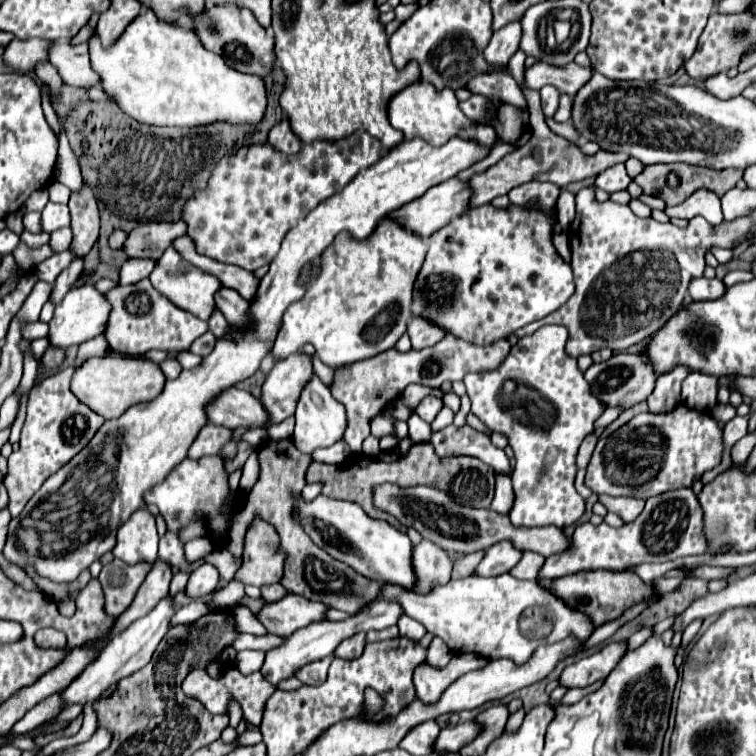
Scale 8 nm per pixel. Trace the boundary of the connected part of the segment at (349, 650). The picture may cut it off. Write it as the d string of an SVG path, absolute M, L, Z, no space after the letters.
M356 633L354 637L348 637L346 641L342 641L336 649L336 655L342 659L354 659L360 657L362 651L366 647L366 633Z

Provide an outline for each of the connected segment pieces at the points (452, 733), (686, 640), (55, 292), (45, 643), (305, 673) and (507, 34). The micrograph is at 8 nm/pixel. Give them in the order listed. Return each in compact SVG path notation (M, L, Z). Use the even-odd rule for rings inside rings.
M476 719L466 721L466 723L460 723L460 725L456 725L456 727L442 729L440 735L438 735L436 751L440 751L440 749L458 751L460 747L464 747L464 745L468 745L472 739L476 739L480 733L482 733L482 725L480 725Z
M696 619L696 621L693 621L692 623L690 623L690 625L688 625L688 627L685 629L681 640L682 652L686 650L690 642L697 635L697 633L701 628L701 625L702 625L702 620Z
M82 259L74 261L70 267L66 267L66 269L58 275L58 279L56 279L54 287L52 287L52 295L50 295L50 301L52 301L54 305L58 305L58 303L64 299L64 295L66 295L66 293L72 289L72 285L78 281L80 273L82 273Z
M40 629L36 635L34 635L36 643L40 647L56 647L56 649L66 649L66 641L64 641L64 635L54 631L54 629Z
M326 657L326 659L320 659L320 661L312 661L310 665L304 665L302 669L298 669L294 675L306 685L320 685L322 681L326 681L326 673L328 673L330 661L332 661L332 657Z
M510 21L502 29L498 29L490 39L490 45L486 47L486 61L498 67L504 67L508 59L518 51L520 39L522 39L520 21Z

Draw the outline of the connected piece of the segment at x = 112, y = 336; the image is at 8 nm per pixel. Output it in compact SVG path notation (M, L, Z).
M148 279L134 285L116 285L104 293L106 301L112 305L104 337L114 353L122 355L142 355L150 349L160 351L186 351L202 333L208 331L206 321L178 309L162 293L158 293Z

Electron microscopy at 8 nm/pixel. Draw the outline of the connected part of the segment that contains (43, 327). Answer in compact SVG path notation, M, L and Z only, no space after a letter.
M32 323L32 325L24 325L22 327L22 335L26 341L34 341L34 339L42 339L48 335L48 325L46 323Z

